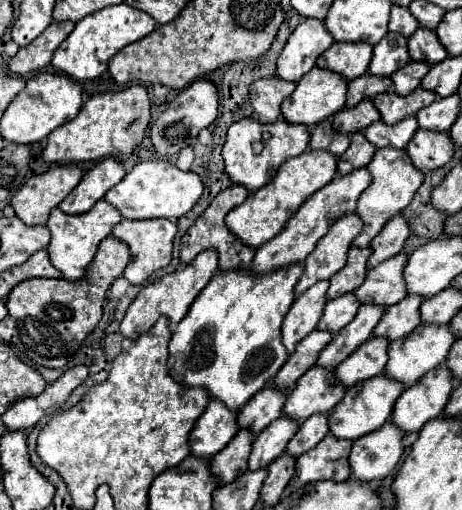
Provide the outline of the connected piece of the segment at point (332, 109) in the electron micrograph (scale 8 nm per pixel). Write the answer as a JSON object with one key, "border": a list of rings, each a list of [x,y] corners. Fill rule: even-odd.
{"border":[[[315,66],[297,82],[295,92],[283,100],[281,114],[291,124],[315,126],[345,108],[345,94],[347,82],[343,78]]]}

